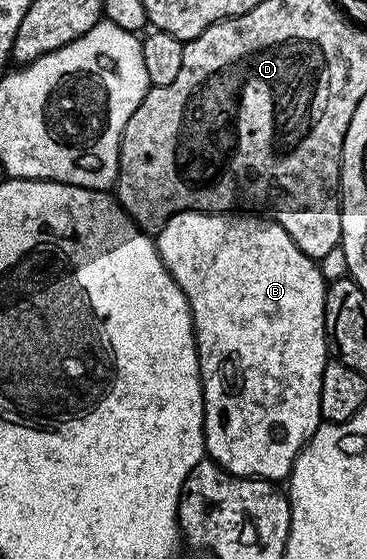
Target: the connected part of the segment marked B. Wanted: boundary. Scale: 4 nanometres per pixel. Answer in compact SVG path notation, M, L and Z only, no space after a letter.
M178 212L165 222L165 226L154 237L155 248L159 252L159 257L164 266L169 270L169 274L177 282L177 286L185 294L185 298L191 307L191 317L195 320L195 345L199 351L199 373L203 383L203 447L206 455L214 460L220 468L230 472L232 476L245 476L256 480L269 480L272 482L286 481L291 475L291 468L295 465L295 459L299 456L300 450L309 442L309 438L319 429L321 423L321 374L325 370L329 359L329 345L327 342L327 327L325 326L325 302L327 301L328 281L324 280L318 263L311 260L300 250L297 242L289 238L289 234L283 227L275 223L270 218L264 218L259 214L228 214L226 212Z

